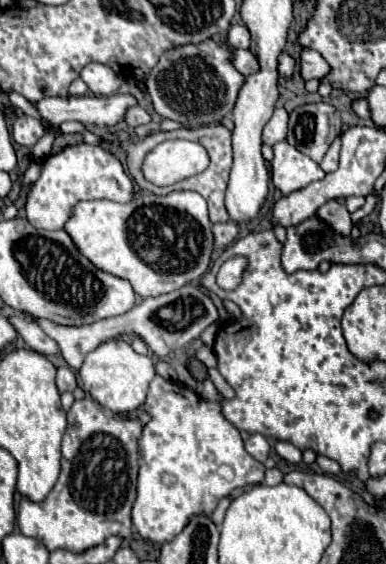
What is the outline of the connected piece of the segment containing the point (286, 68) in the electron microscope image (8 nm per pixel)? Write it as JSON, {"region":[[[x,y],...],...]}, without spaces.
{"region":[[[281,55],[279,57],[279,75],[283,75],[283,77],[291,77],[293,75],[293,69],[295,69],[295,61],[289,57],[289,55]]]}

